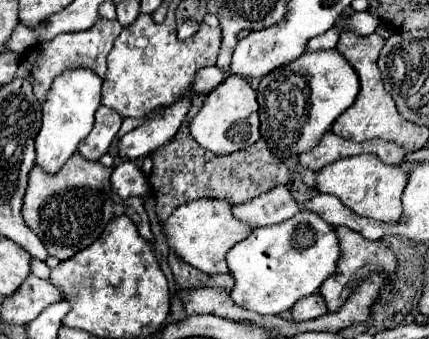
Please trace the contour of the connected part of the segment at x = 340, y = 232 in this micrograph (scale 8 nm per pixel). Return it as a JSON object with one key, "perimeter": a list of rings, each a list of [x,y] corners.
{"perimeter":[[[342,225],[336,227],[336,235],[338,235],[338,241],[340,241],[338,267],[336,267],[336,273],[332,277],[328,277],[324,281],[324,285],[320,285],[320,295],[324,297],[328,311],[336,311],[348,299],[348,295],[352,293],[354,283],[360,281],[360,277],[366,277],[372,271],[384,271],[390,277],[394,277],[396,275],[396,263],[398,263],[392,249],[382,239],[368,241],[360,233],[356,233],[356,231],[348,229],[348,227],[342,227]]]}

